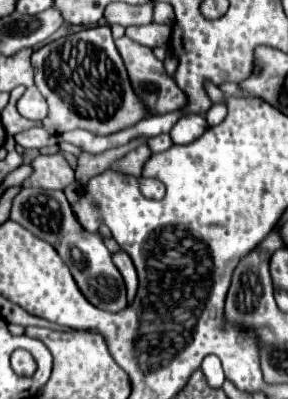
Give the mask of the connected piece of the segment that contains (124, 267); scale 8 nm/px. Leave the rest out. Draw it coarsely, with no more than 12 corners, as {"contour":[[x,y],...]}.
{"contour":[[125,251],[113,253],[113,263],[125,279],[129,301],[137,291],[137,271]]}

